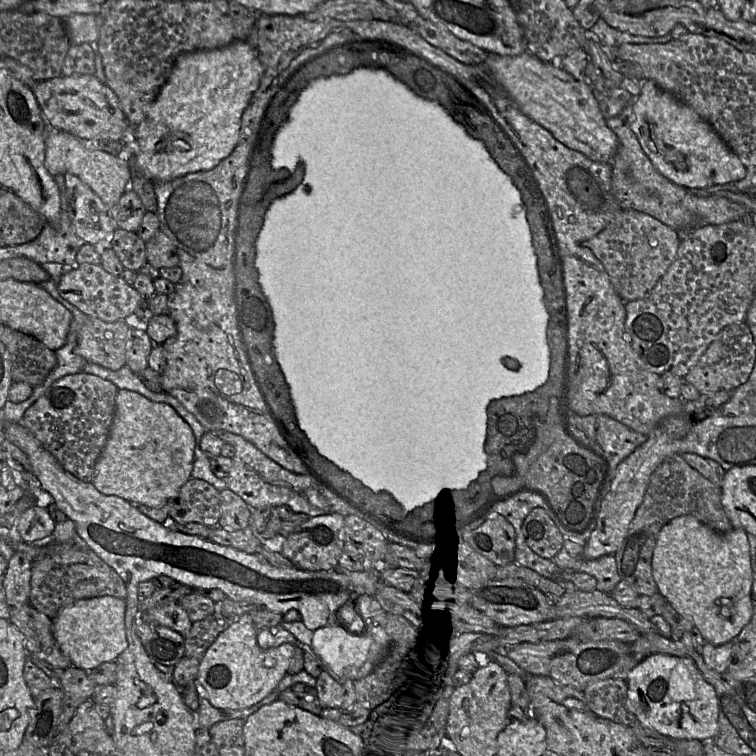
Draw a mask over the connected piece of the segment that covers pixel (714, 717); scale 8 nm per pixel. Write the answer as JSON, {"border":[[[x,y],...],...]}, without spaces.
{"border":[[[657,653],[645,658],[627,678],[627,706],[642,724],[672,739],[713,738],[719,729],[716,691],[688,657]]]}

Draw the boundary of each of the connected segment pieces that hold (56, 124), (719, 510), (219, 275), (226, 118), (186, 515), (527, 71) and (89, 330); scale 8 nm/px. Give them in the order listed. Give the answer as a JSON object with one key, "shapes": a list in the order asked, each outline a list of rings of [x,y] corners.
{"shapes":[[[[77,74],[38,81],[32,88],[48,127],[72,134],[80,139],[98,141],[122,140],[128,121],[117,95],[93,75]]],[[[673,454],[664,459],[651,475],[627,536],[614,554],[621,579],[627,581],[640,596],[659,592],[652,572],[652,558],[658,535],[665,524],[684,515],[693,516],[720,533],[734,529],[721,502],[721,488],[692,468],[681,454]]],[[[177,249],[177,254],[182,276],[175,284],[173,295],[169,296],[168,309],[168,315],[175,321],[177,333],[161,345],[166,359],[162,373],[163,391],[180,401],[206,431],[225,430],[240,435],[285,470],[307,475],[307,469],[280,436],[249,367],[237,322],[232,264],[215,268],[182,249]]],[[[236,40],[217,49],[180,54],[145,119],[135,127],[138,170],[152,182],[165,182],[189,173],[210,170],[218,165],[237,145],[242,114],[259,87],[262,74],[263,66],[257,50],[246,40]]],[[[190,478],[180,489],[178,495],[169,500],[170,521],[179,524],[200,523],[208,527],[217,527],[221,517],[220,492],[202,479]]],[[[526,51],[515,56],[488,54],[485,66],[522,113],[547,129],[559,142],[595,162],[611,164],[619,148],[590,86],[561,68]]],[[[89,317],[79,330],[77,354],[88,363],[119,370],[126,365],[131,331],[125,320],[105,322]]]]}

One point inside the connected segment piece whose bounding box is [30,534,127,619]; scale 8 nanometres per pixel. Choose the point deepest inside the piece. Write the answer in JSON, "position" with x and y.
{"position":[67,572]}

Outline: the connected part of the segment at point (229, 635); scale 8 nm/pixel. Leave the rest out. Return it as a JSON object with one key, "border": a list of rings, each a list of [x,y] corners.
{"border":[[[245,613],[219,634],[201,658],[196,682],[201,689],[201,697],[207,698],[215,708],[231,710],[249,708],[267,697],[288,674],[295,645],[284,643],[277,647],[262,648],[258,644],[258,632],[250,613]]]}

